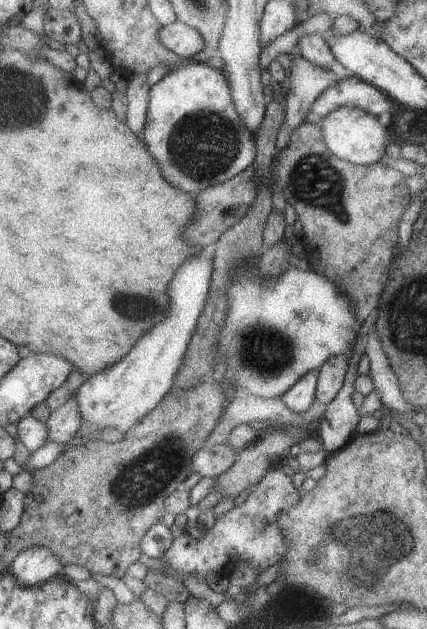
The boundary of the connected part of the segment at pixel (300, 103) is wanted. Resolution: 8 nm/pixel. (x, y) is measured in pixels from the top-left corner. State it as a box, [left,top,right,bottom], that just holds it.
[284,51,338,134]

